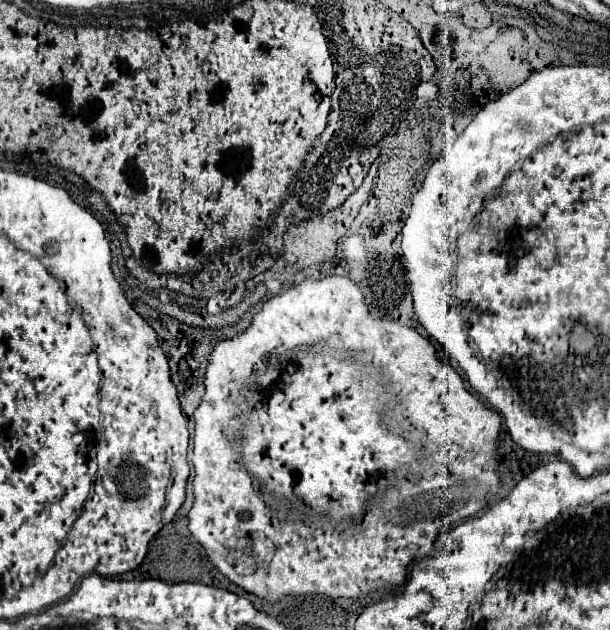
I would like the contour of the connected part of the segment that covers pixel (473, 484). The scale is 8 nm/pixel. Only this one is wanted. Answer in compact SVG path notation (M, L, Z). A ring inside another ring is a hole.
M346 277L306 279L302 285L296 285L296 287L292 287L290 291L282 293L282 295L268 299L268 301L264 303L262 311L256 313L252 325L250 325L244 333L236 335L234 339L220 341L220 343L214 347L214 351L212 351L212 355L210 355L210 365L208 365L208 369L206 369L206 381L204 381L204 385L206 385L206 393L204 393L204 397L202 397L200 407L196 409L196 413L192 413L192 417L186 415L188 449L180 455L176 443L174 443L174 445L168 445L168 443L164 443L164 441L160 441L160 449L162 449L162 455L170 455L170 461L172 461L170 465L188 465L188 467L190 467L188 461L191 461L194 471L196 471L196 477L194 477L194 483L192 483L192 485L194 485L194 497L196 497L196 499L194 499L194 505L192 505L192 509L190 509L190 513L188 513L188 521L190 521L190 523L188 523L188 529L190 529L192 535L198 539L198 543L206 549L210 561L212 561L212 563L220 569L220 573L224 573L232 583L236 583L236 585L240 585L244 591L254 593L254 595L260 595L260 597L264 597L264 599L270 599L270 601L272 601L272 599L280 599L282 595L300 595L300 593L324 593L324 595L328 595L328 597L364 598L370 591L376 591L376 589L380 589L380 591L390 591L394 585L404 583L404 579L406 579L406 565L408 565L410 561L422 559L422 557L428 557L428 555L434 555L434 553L436 553L434 541L436 541L438 531L442 531L444 527L452 527L452 523L460 523L460 521L466 521L466 519L474 517L478 511L482 511L482 509L486 507L486 501L490 501L490 499L494 497L494 493L498 491L500 477L498 477L498 473L496 473L496 439L498 439L498 431L500 431L500 413L494 411L494 409L490 409L490 407L486 407L476 395L472 395L470 391L466 391L466 387L462 385L460 375L458 375L452 367L444 367L444 365L436 359L434 347L432 347L424 337L420 337L414 329L410 329L410 327L406 327L406 325L402 325L402 323L396 323L396 321L380 321L380 319L374 319L374 317L370 315L370 311L368 311L368 305L364 303L362 291L358 289L358 285L356 285L354 281L350 281L350 279L346 279ZM352 357L358 357L358 359L362 359L364 363L374 365L378 371L382 371L382 373L388 377L388 391L394 395L394 399L392 399L390 393L386 391L384 379L376 375L376 369L366 367L364 363L354 361ZM238 433L240 433L240 437L238 437L238 451L242 453L242 461L244 461L244 465L248 467L248 471L250 471L252 475L248 475L248 471L244 471L244 465L240 463L240 459L236 459L236 439L234 439L234 437L236 437ZM180 457L184 459L184 463L178 463ZM354 518L359 518L359 523L356 523L356 527L346 527L346 529L344 529L346 522L349 522L349 520L352 522Z

